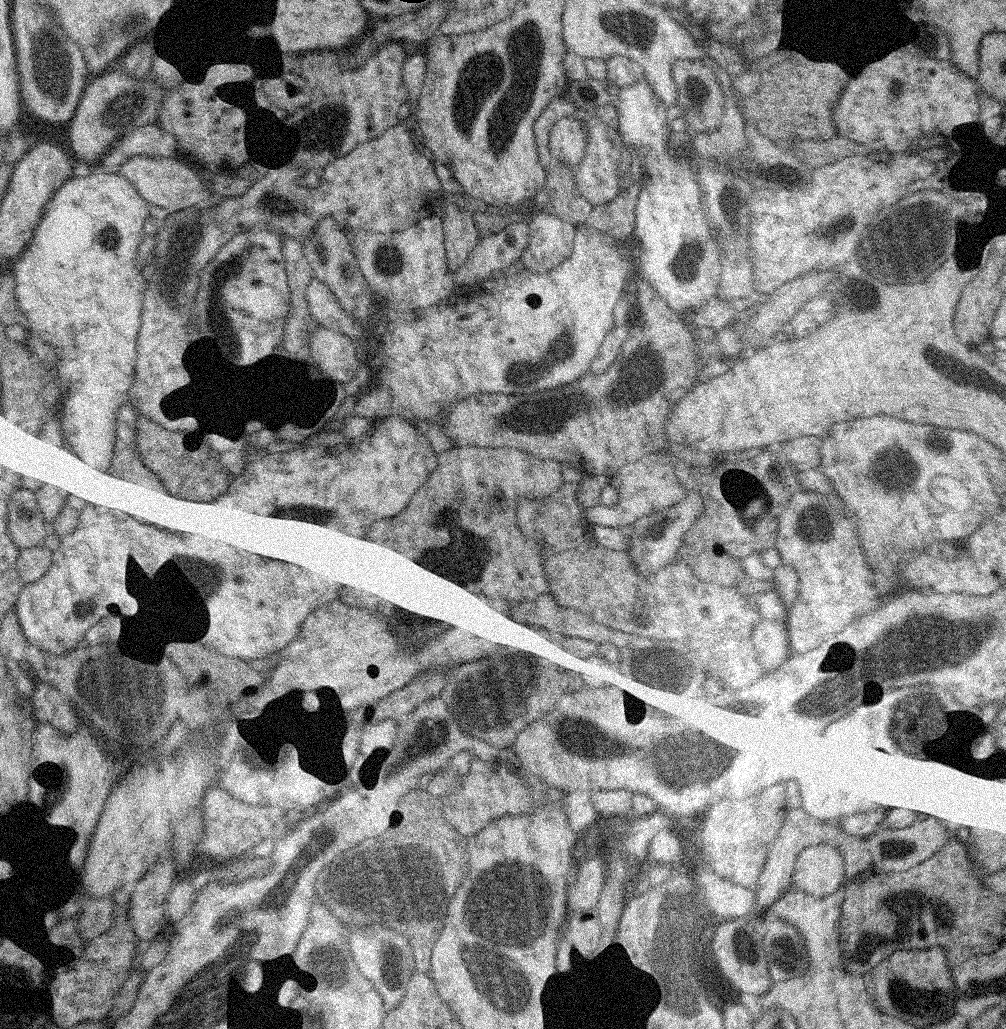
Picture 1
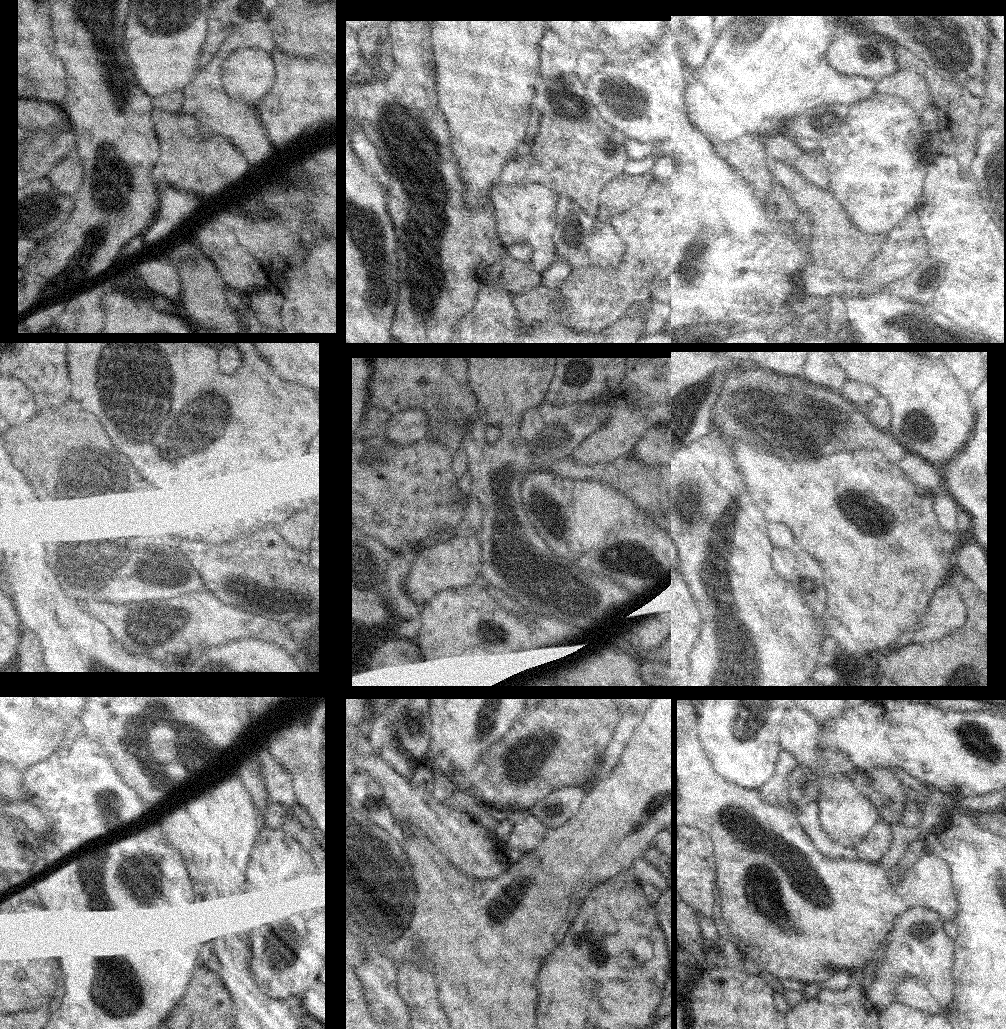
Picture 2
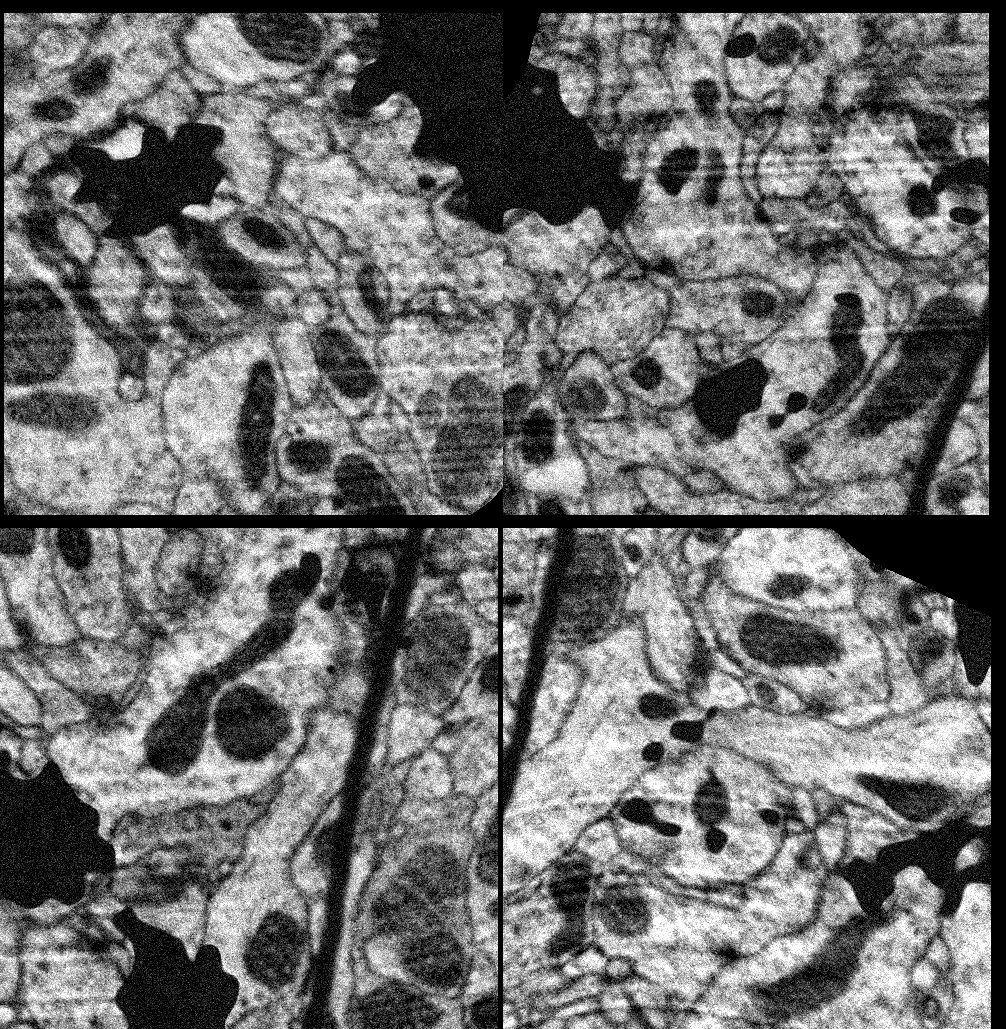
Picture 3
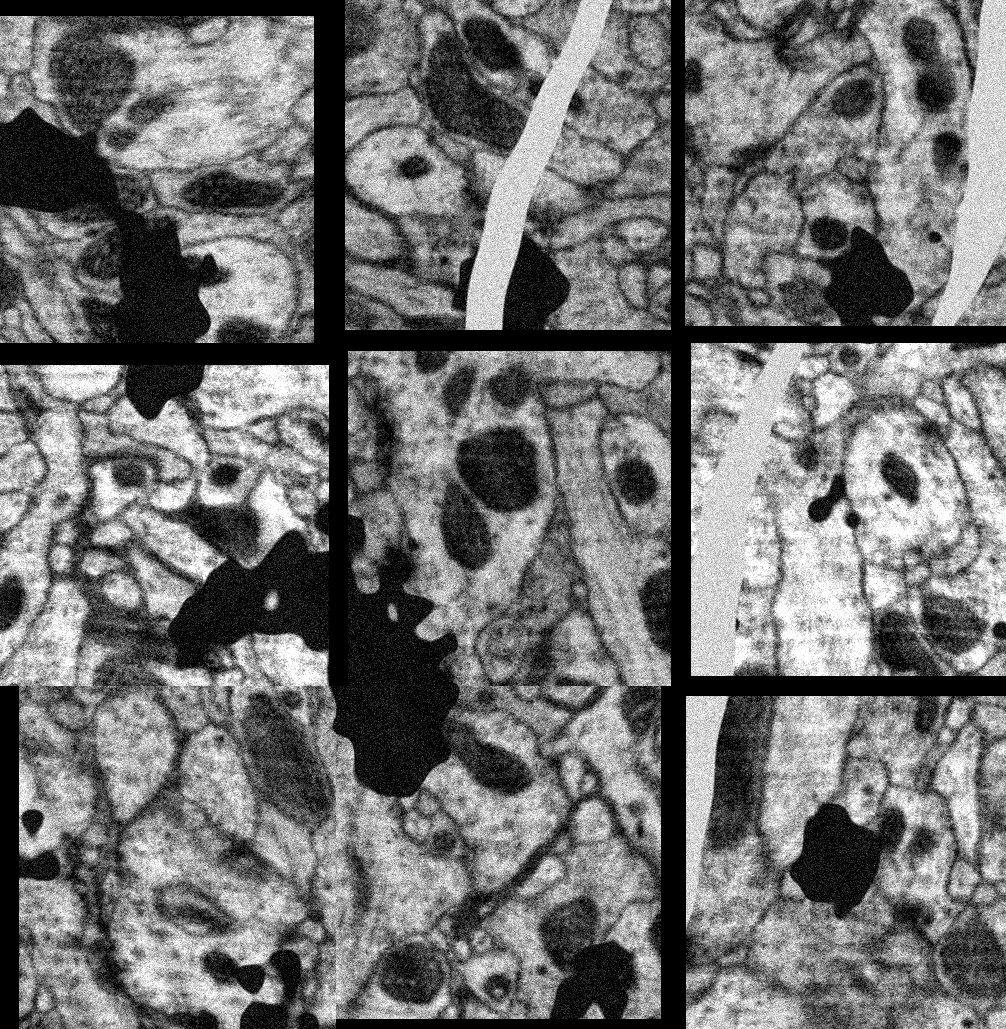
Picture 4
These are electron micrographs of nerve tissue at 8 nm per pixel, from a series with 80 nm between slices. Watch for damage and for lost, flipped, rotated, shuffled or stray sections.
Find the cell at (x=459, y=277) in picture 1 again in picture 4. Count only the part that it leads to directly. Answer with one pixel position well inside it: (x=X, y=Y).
(x=843, y=119)

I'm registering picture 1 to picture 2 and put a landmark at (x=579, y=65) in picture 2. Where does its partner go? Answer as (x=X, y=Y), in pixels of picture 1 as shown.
(x=819, y=475)

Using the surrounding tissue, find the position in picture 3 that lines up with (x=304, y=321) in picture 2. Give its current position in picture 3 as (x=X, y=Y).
(x=195, y=394)

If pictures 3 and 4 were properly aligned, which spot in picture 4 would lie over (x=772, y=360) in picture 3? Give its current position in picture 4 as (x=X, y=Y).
(x=899, y=125)

